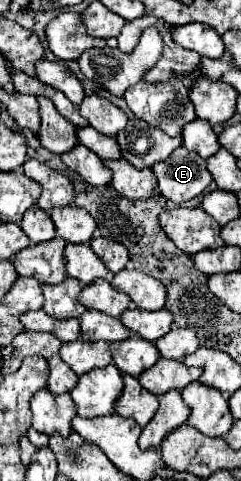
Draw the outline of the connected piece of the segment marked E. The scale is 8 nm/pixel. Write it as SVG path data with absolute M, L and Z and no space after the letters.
M180 147L166 161L154 165L152 171L158 179L158 191L174 203L182 203L204 193L212 183L206 161L186 147Z

